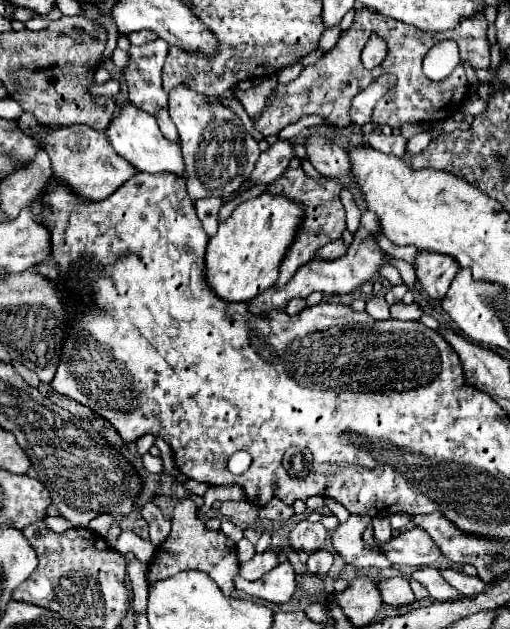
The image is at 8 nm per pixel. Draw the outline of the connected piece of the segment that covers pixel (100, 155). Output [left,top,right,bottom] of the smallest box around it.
[16,111,136,201]

